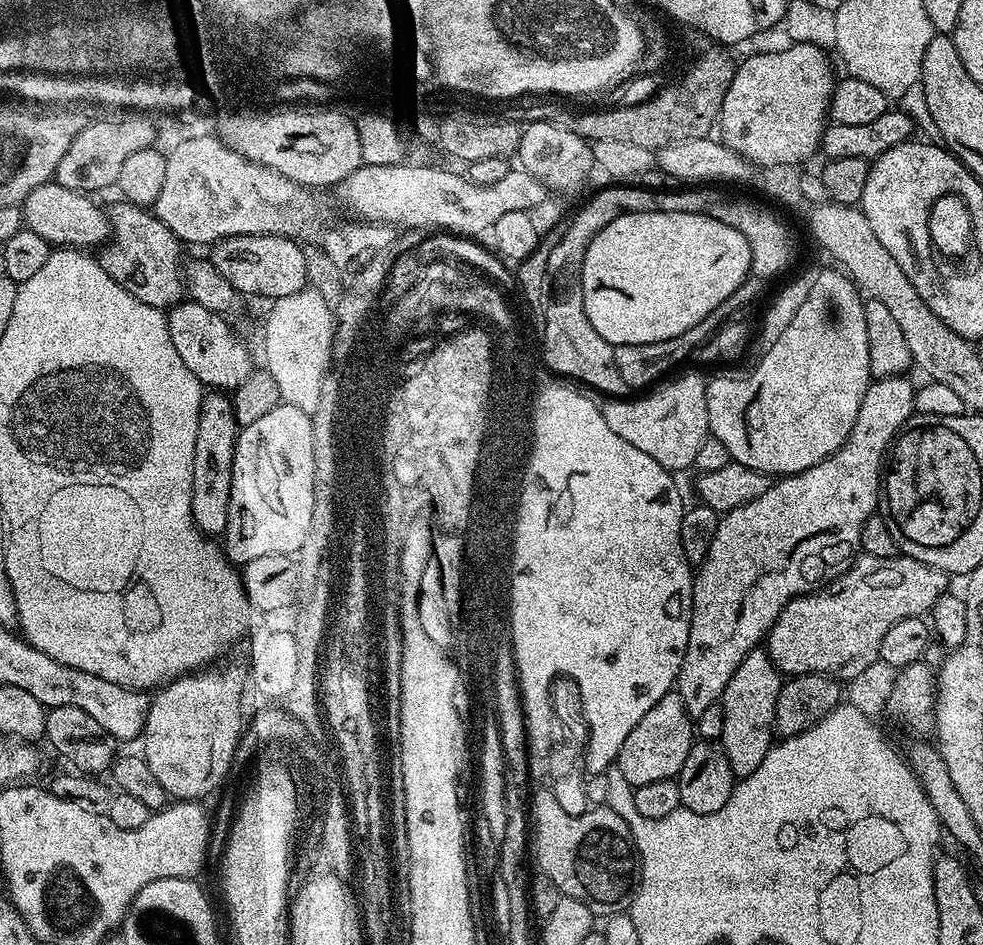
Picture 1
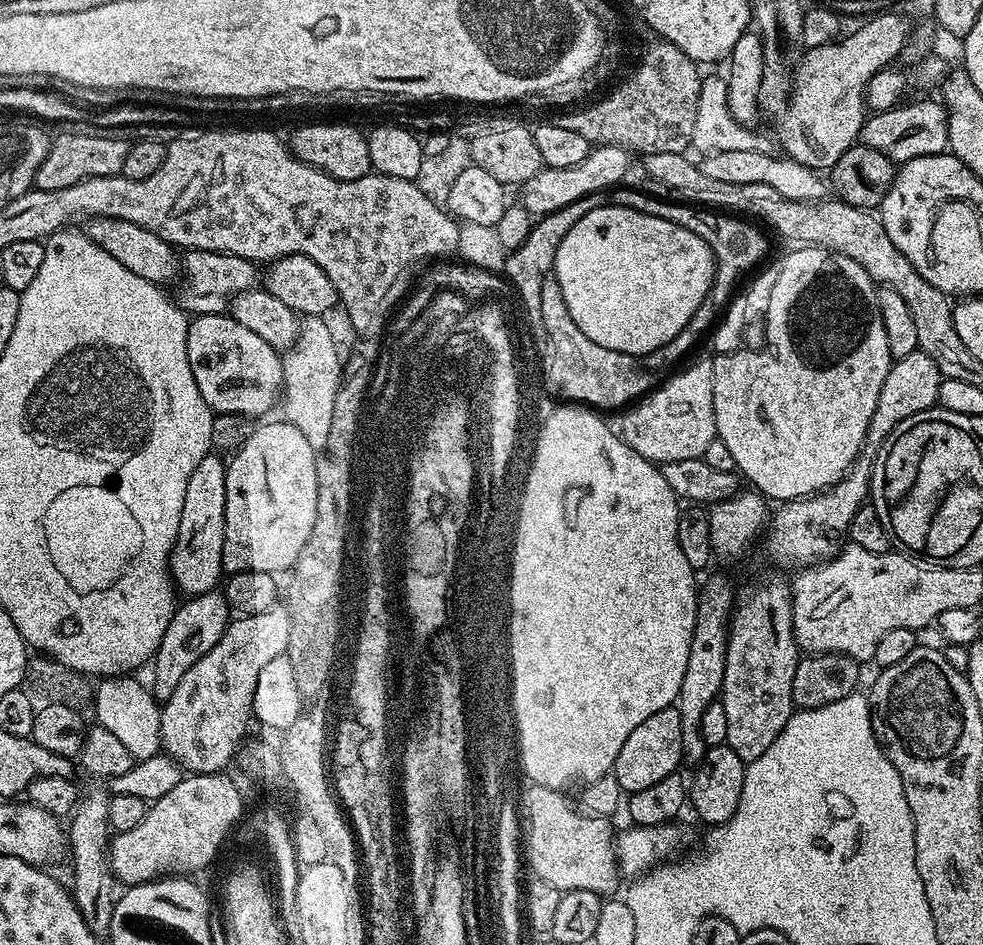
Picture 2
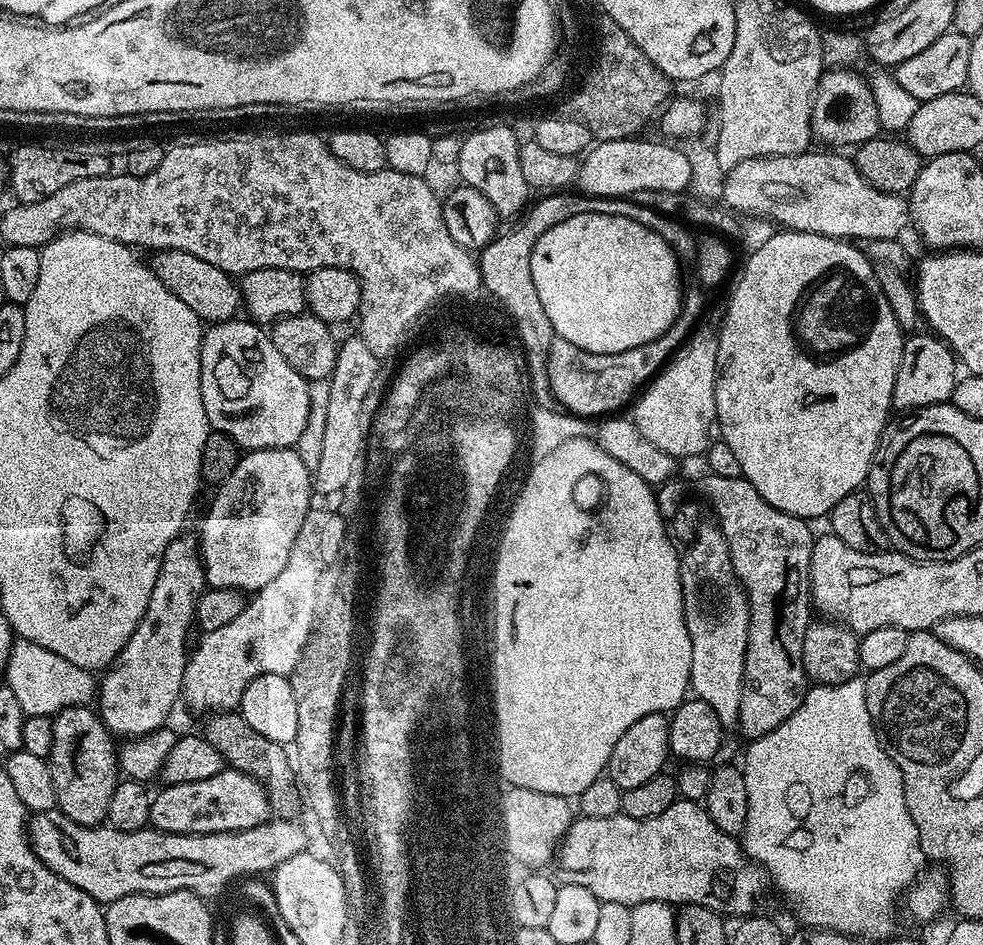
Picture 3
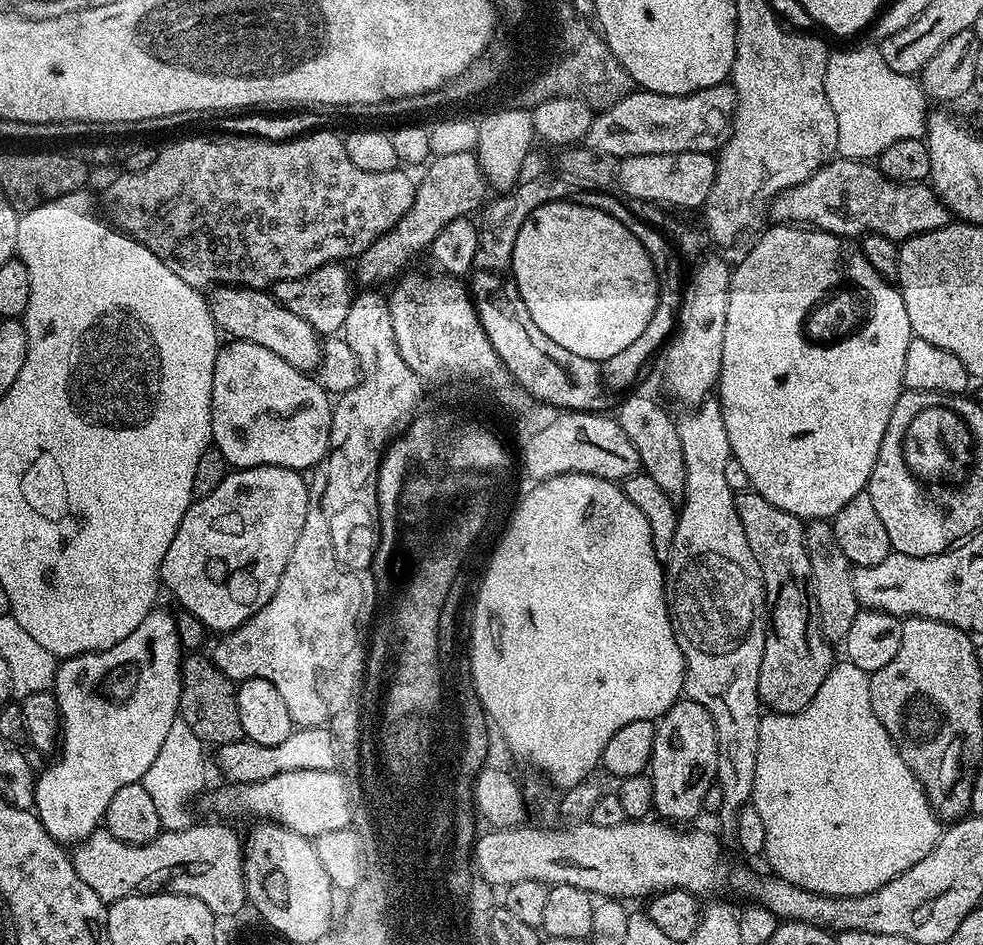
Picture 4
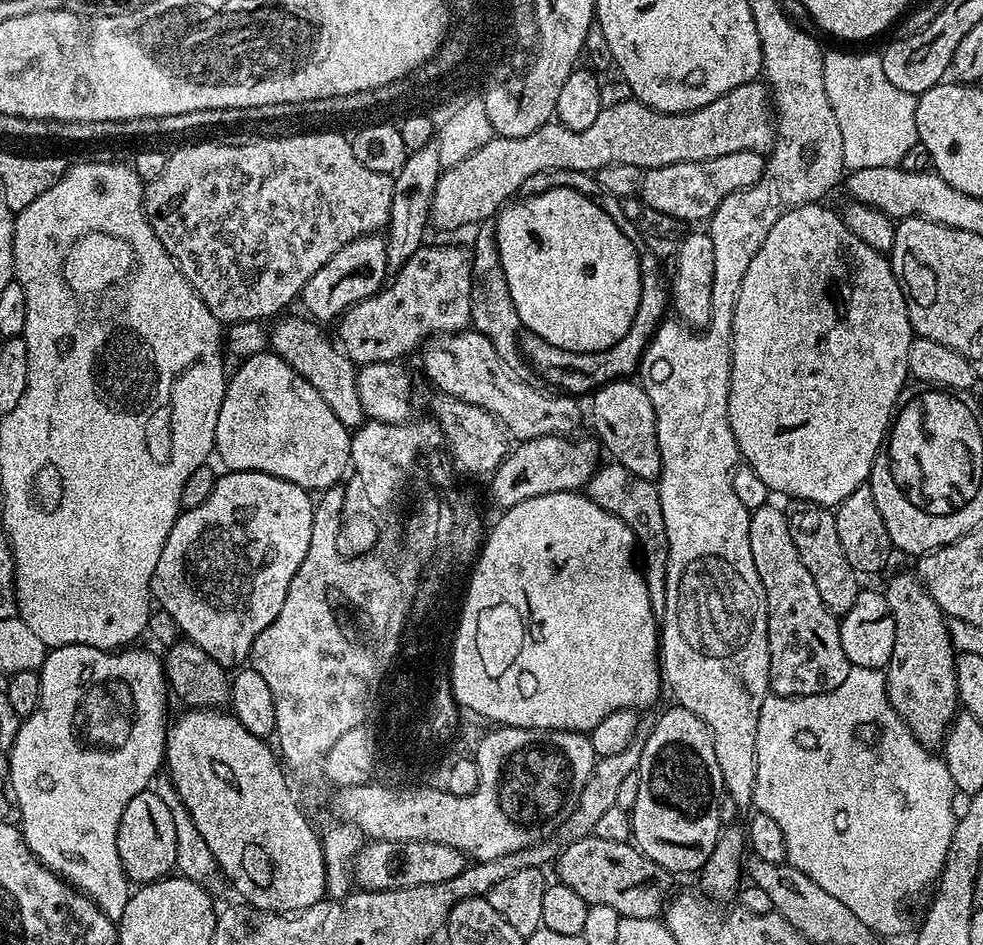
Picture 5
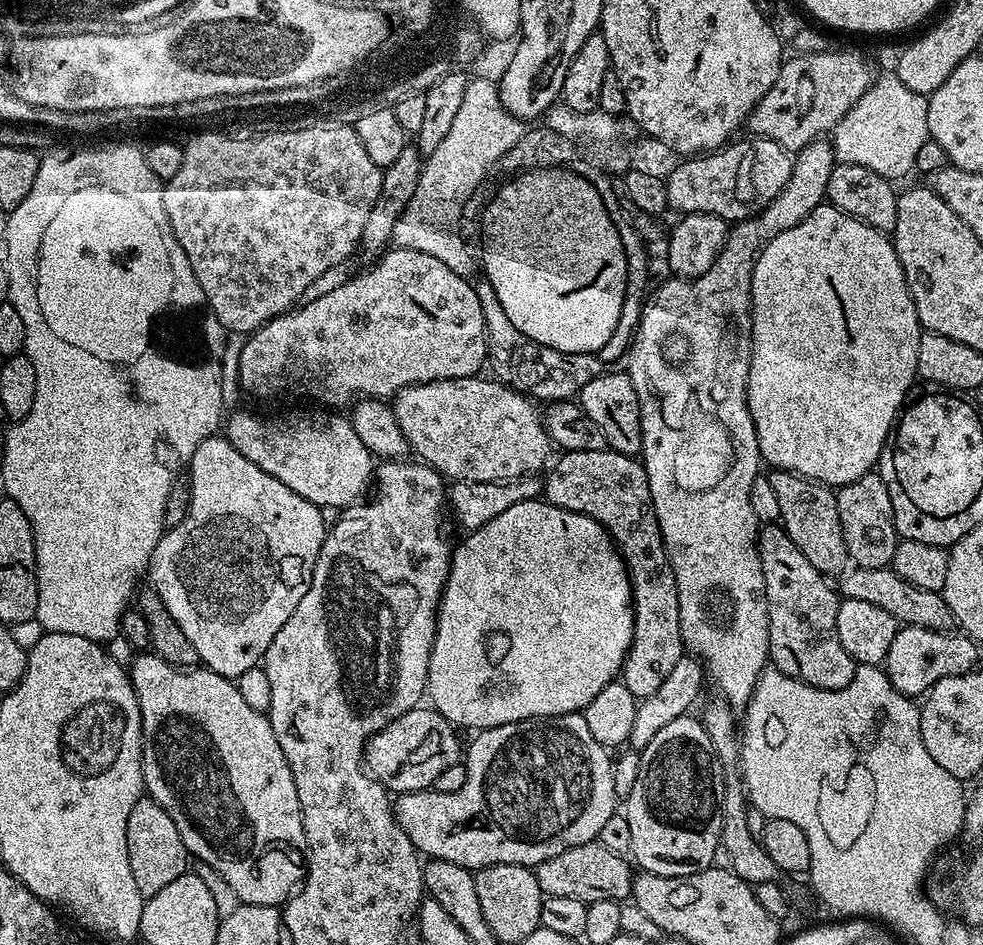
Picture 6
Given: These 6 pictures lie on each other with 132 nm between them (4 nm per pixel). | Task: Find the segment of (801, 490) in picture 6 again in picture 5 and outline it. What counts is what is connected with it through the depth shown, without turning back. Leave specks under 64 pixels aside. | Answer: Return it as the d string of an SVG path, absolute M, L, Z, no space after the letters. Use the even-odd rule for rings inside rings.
M789 499L786 515L790 526L790 538L794 538L794 547L798 549L798 558L802 558L806 570L810 570L810 578L814 578L814 586L818 586L822 602L826 602L833 616L845 616L862 591L862 584L856 581L858 573L846 558L846 550L842 550L835 511L831 507L809 500Z

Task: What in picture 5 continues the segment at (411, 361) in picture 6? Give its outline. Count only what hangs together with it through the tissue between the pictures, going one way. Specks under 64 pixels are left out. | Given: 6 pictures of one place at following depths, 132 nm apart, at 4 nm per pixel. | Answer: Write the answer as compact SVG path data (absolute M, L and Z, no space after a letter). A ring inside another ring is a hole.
M452 244L423 246L413 254L387 281L385 287L370 298L358 302L345 310L335 325L339 347L353 364L396 362L400 356L408 356L425 342L441 335L463 332L469 327L471 318L471 262L469 253Z

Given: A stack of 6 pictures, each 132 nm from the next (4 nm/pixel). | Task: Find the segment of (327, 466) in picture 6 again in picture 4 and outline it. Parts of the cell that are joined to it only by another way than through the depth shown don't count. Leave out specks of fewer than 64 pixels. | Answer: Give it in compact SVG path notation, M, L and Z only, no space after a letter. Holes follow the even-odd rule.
M233 340L227 341L228 345L221 347L216 354L214 362L214 386L212 387L212 444L222 454L222 458L226 458L226 462L236 470L241 468L257 468L258 466L270 466L277 464L283 468L295 468L297 470L312 470L328 453L329 444L331 442L331 418L334 407L333 401L330 399L329 393L325 392L321 386L319 379L313 378L309 373L294 370L294 366L290 366L290 362L282 362L282 358L278 358L278 354L274 354L274 350L266 350L266 346L258 346L249 340Z

